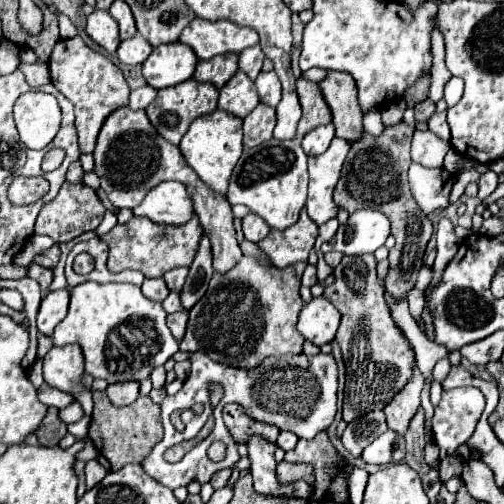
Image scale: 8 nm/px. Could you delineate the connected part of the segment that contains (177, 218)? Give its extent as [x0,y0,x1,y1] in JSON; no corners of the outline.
[134,182,194,226]

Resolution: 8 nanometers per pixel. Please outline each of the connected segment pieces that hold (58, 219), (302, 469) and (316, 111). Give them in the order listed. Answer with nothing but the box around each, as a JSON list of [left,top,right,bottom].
[[34,182,106,244],[278,460,315,484],[296,78,332,138]]

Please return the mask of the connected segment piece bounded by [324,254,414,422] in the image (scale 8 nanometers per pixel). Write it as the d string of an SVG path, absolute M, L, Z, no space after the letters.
M374 254L344 256L334 268L334 284L326 286L324 296L340 310L342 322L336 332L336 342L342 348L346 362L344 390L344 422L352 422L374 410L384 410L386 402L402 390L412 374L412 350L406 336L390 318L390 308L384 298L384 282L376 274Z

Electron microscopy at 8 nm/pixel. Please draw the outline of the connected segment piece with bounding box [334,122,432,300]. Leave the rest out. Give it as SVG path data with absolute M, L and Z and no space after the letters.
M398 122L396 126L384 128L380 136L364 134L362 140L350 146L350 152L344 160L340 180L334 188L334 202L348 210L350 214L358 208L380 210L392 222L392 234L396 238L396 246L390 250L390 270L386 276L386 292L394 300L402 300L416 284L418 270L424 264L424 250L432 236L432 222L426 214L422 214L420 206L414 202L408 186L408 166L410 166L410 140L412 128L406 122Z

